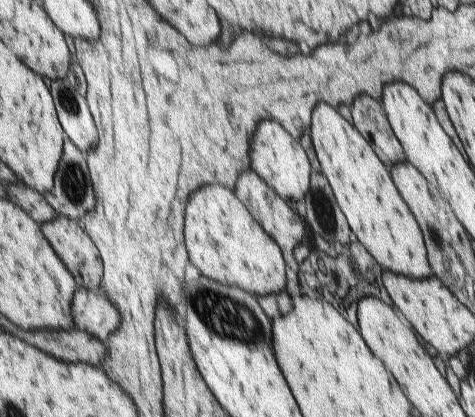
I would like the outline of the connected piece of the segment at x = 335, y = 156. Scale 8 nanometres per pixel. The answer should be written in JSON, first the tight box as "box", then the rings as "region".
{"box":[310,103,432,279],"region":[[[317,103],[313,109],[310,136],[322,173],[325,174],[335,199],[345,215],[350,230],[355,233],[369,255],[383,270],[413,279],[432,275],[423,234],[417,220],[397,187],[390,170],[373,147],[359,135],[349,121],[328,103]]]}

